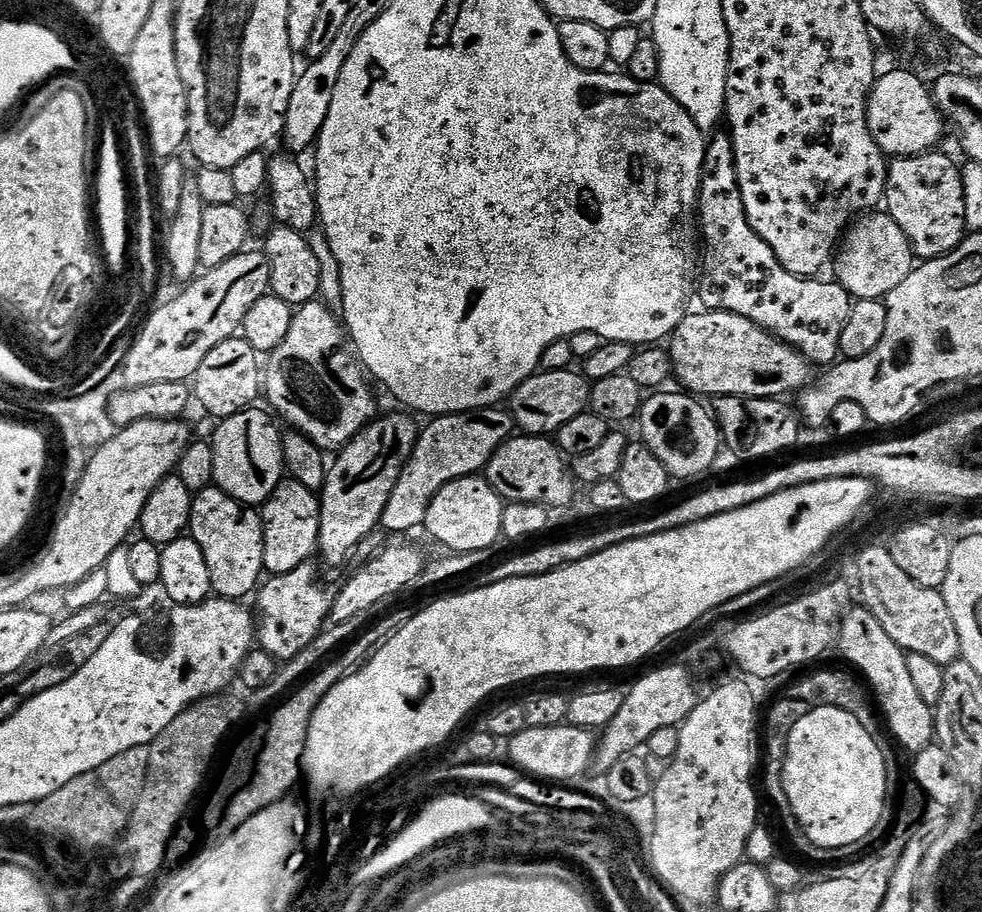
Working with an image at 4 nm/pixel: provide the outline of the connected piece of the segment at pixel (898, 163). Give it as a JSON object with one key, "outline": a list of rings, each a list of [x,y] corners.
{"outline":[[[929,150],[920,156],[901,156],[888,165],[888,181],[883,203],[889,216],[902,226],[902,234],[912,244],[921,261],[936,260],[952,252],[964,241],[966,200],[962,194],[961,165],[941,150]]]}

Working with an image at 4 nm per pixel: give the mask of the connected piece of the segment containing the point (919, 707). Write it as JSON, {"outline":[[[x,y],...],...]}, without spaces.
{"outline":[[[852,606],[844,613],[838,633],[839,648],[841,654],[853,664],[851,667],[863,677],[867,687],[874,693],[891,739],[899,747],[901,744],[909,754],[921,752],[933,743],[933,705],[922,702],[918,689],[915,688],[914,681],[910,678],[910,670],[906,670],[908,657],[905,651],[895,644],[889,634],[886,634],[882,623],[866,607]]]}

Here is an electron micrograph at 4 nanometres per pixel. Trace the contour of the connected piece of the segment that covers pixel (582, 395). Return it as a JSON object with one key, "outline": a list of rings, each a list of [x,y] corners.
{"outline":[[[537,371],[536,375],[526,378],[526,382],[522,382],[512,391],[512,423],[521,433],[529,436],[551,437],[562,426],[566,426],[570,418],[578,418],[578,414],[589,411],[588,399],[591,393],[590,381],[579,371]]]}

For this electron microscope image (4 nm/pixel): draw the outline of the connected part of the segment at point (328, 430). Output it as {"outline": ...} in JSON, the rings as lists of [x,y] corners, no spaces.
{"outline":[[[319,299],[299,305],[292,313],[290,330],[286,338],[282,338],[282,346],[278,346],[270,353],[262,372],[262,392],[266,400],[268,396],[267,407],[281,421],[284,419],[286,423],[292,424],[288,426],[301,436],[305,436],[310,442],[325,450],[345,448],[378,415],[376,400],[372,397],[373,385],[359,359],[354,355],[353,349],[346,343],[346,332],[337,313],[335,316],[332,312],[335,311]]]}

